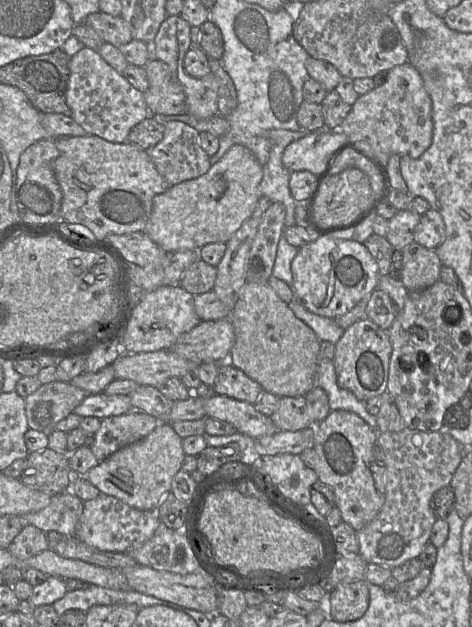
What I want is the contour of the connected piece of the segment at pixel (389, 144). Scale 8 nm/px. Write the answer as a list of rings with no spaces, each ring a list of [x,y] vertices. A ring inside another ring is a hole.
[[[409,62],[391,68],[382,85],[358,97],[339,130],[346,135],[348,141],[370,151],[387,175],[386,166],[392,155],[413,159],[420,157],[431,145],[433,137],[432,101],[420,73]]]

